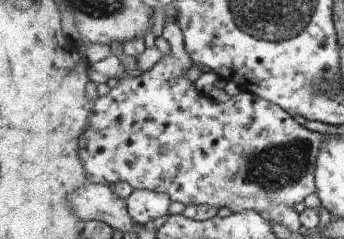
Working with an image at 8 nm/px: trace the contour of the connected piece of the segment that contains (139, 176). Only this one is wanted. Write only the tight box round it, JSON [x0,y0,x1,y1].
[81,19,328,214]

